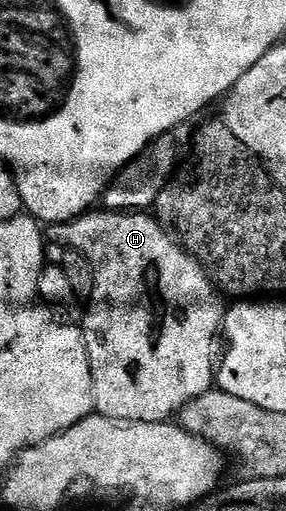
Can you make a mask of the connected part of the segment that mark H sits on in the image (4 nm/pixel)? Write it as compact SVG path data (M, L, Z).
M108 209L90 210L76 219L68 219L65 223L55 223L48 228L48 242L58 243L68 249L83 252L95 269L95 293L88 300L89 312L85 315L83 330L87 341L87 353L93 378L93 406L96 414L118 419L124 423L163 423L172 420L187 403L215 387L215 355L213 359L213 342L222 330L226 304L221 304L222 296L215 290L215 284L208 271L181 246L180 242L160 222L149 213L122 213Z

